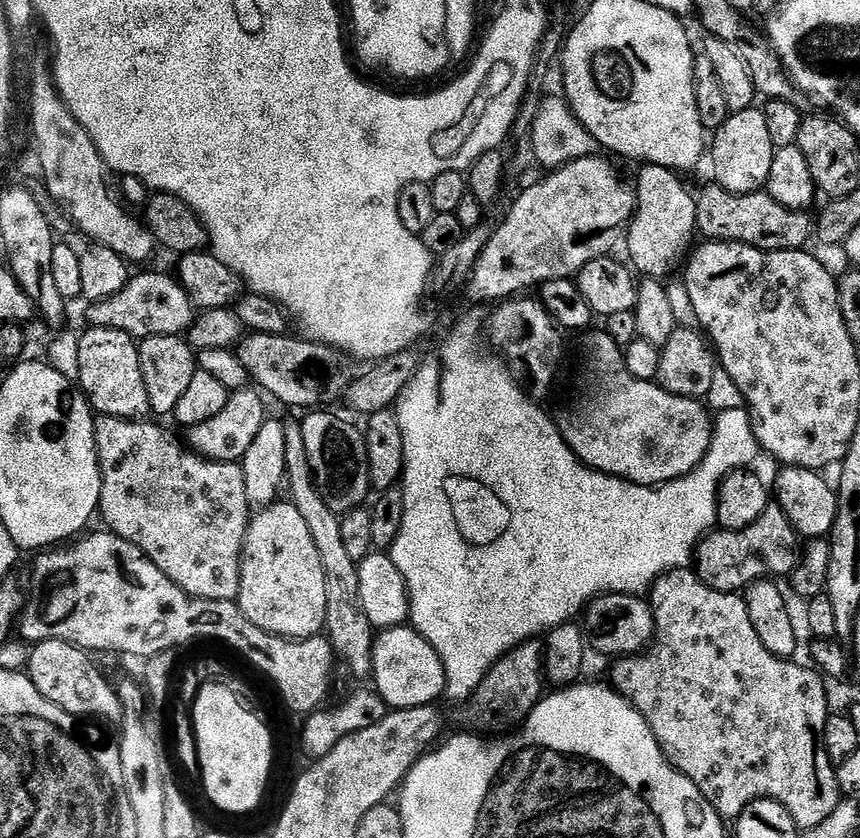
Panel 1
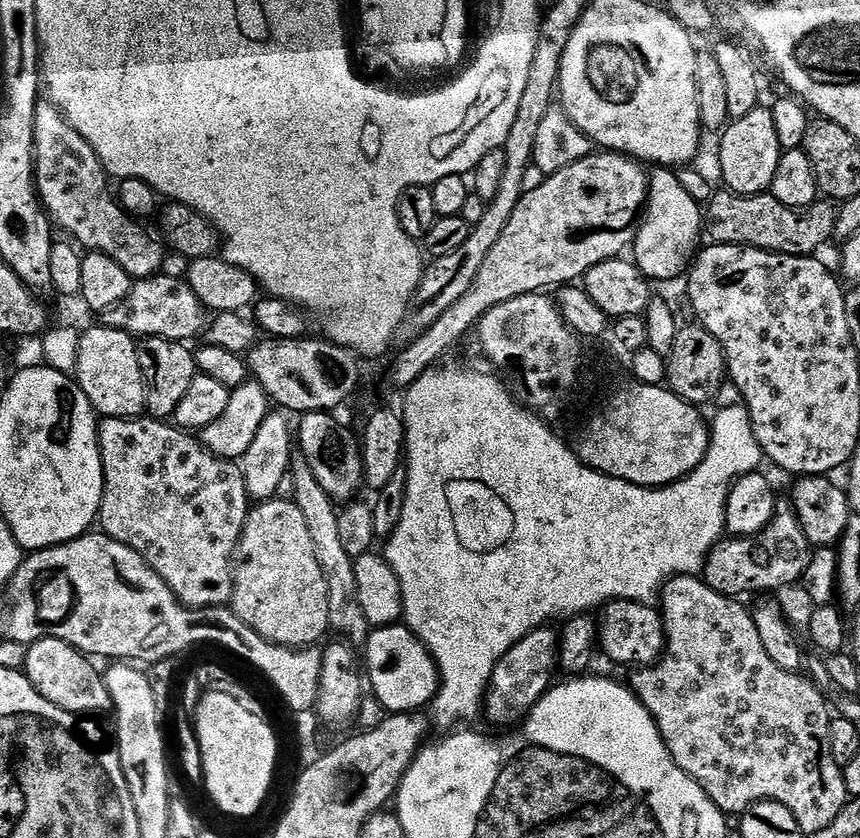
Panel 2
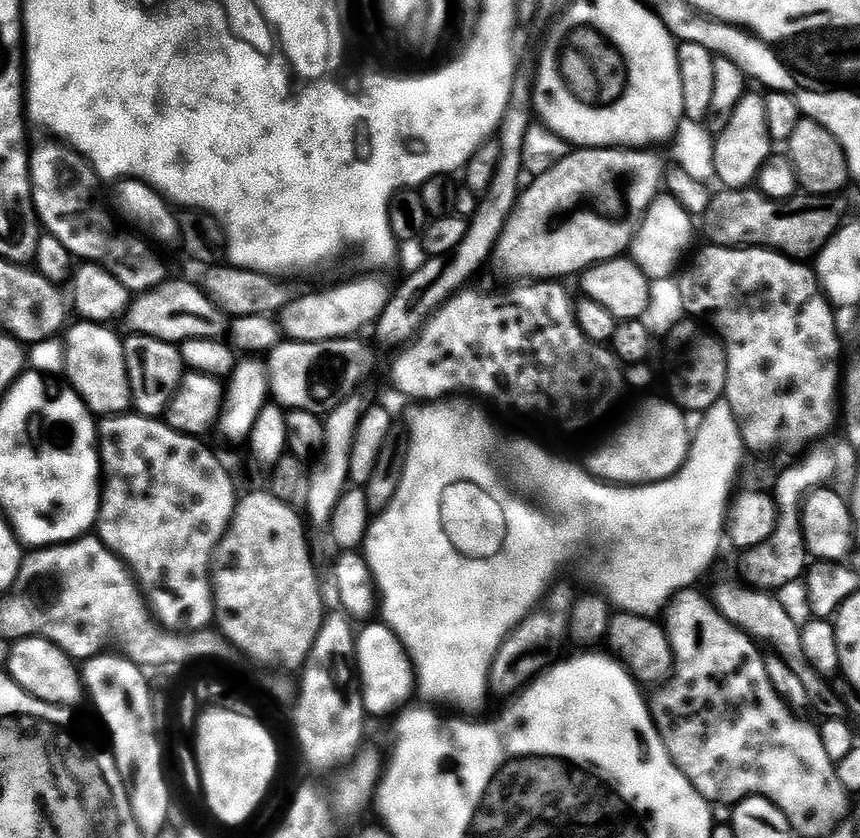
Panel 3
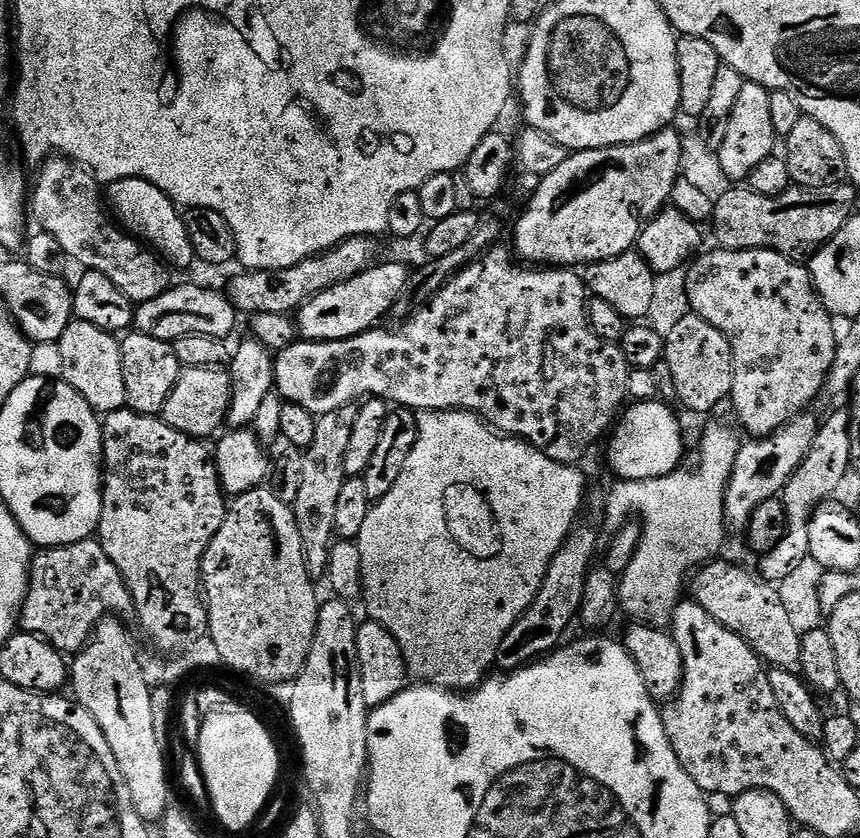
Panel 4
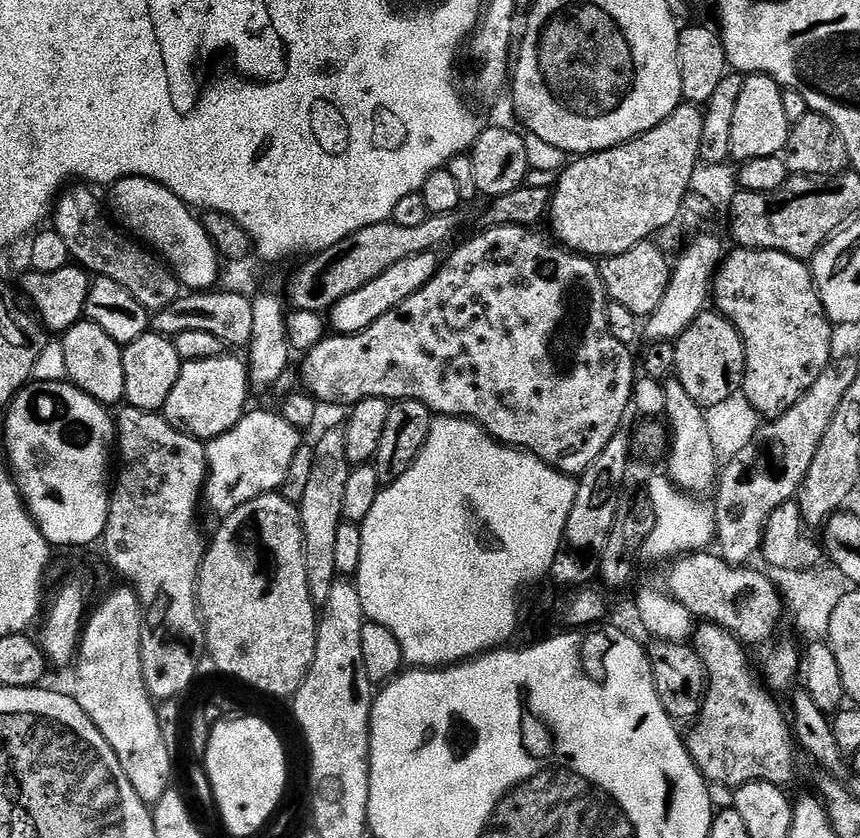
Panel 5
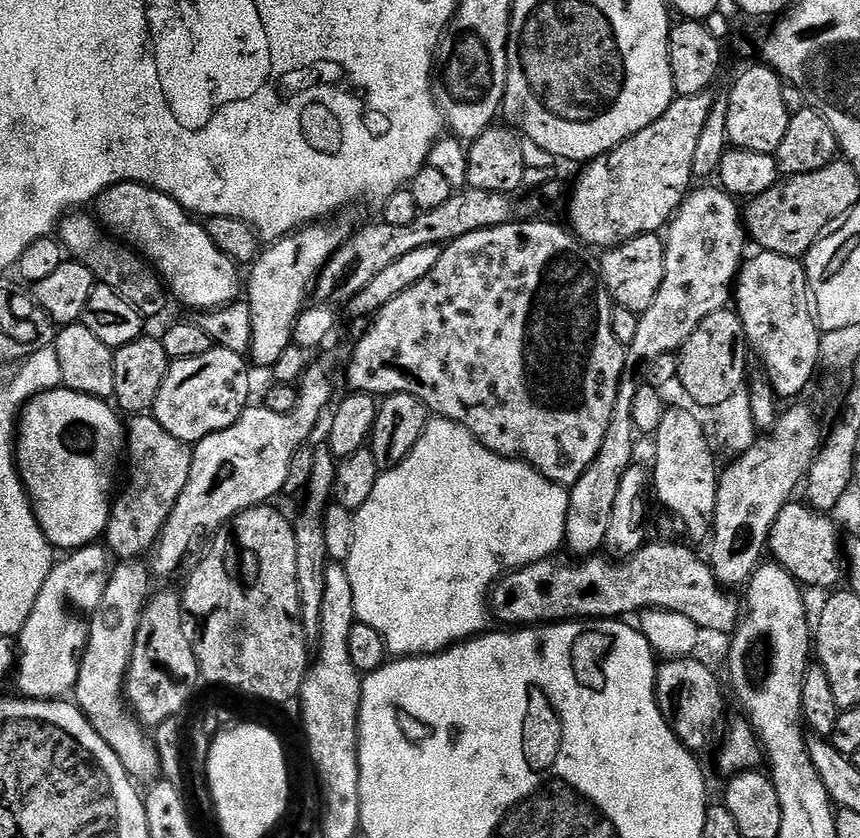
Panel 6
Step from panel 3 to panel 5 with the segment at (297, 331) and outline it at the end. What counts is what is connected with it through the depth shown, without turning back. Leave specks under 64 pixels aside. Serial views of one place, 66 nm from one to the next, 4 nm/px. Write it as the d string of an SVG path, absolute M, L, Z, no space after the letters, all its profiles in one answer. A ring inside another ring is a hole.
M430 251L414 254L410 258L402 258L402 262L394 262L394 266L390 266L390 270L382 270L382 274L378 274L376 278L366 282L366 286L354 290L352 294L346 294L330 309L331 331L342 336L355 336L357 332L366 330L371 324L378 322L378 318L382 318L382 314L398 307L406 298L410 298L410 294L414 294L422 286L426 286L426 282L430 282L430 278L434 278L438 267L436 255L435 251Z

